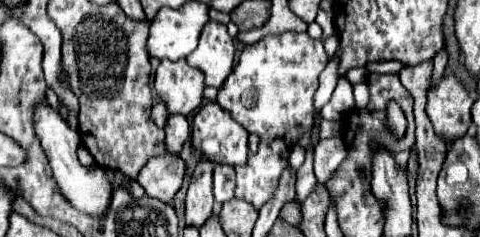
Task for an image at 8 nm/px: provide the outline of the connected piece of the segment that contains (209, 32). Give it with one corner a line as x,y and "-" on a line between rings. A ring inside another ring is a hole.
207,22
199,46
187,56
187,64
199,68
205,74
205,84
221,88
225,76
233,72
233,38
227,32
227,26
217,22

